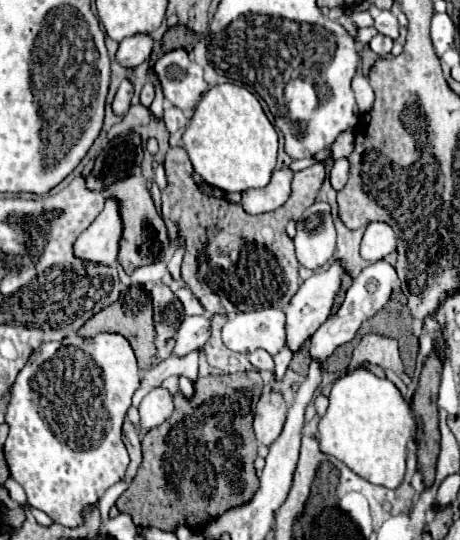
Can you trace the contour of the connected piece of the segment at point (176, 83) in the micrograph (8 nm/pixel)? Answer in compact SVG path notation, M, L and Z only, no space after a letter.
M186 50L162 52L154 70L162 82L166 100L180 110L194 110L208 90L202 66L192 62Z

